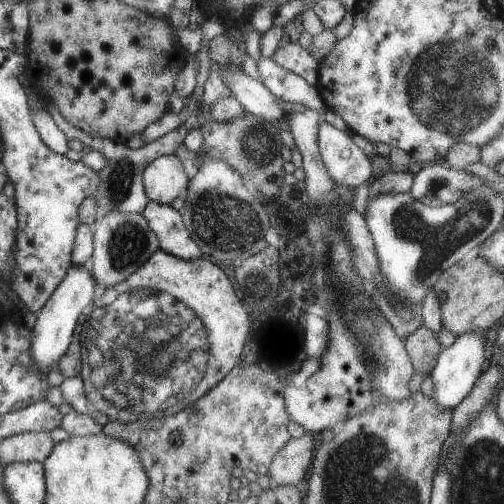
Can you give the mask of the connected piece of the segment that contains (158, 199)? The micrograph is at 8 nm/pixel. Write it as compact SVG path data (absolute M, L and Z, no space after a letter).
M161 155L142 172L142 183L149 201L169 205L187 188L188 178L176 155Z

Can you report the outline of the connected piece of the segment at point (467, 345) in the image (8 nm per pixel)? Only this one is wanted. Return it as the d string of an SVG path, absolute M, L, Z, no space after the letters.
M473 329L468 333L458 334L454 342L444 347L429 375L432 376L434 389L429 395L440 407L451 409L457 406L471 392L476 378L481 372L483 362L483 350L487 343L481 329Z

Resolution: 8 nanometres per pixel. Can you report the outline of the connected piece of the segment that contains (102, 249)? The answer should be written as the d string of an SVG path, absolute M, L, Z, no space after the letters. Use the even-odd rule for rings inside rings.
M117 209L97 216L96 229L92 234L92 253L87 266L96 284L105 287L116 285L135 272L159 249L158 240L141 213L122 213Z

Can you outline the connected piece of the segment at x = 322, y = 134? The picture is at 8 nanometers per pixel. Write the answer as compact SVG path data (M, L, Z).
M320 122L316 139L321 160L337 187L353 189L367 180L370 174L369 160L363 151L347 136L347 132L337 130L337 128L325 122Z

